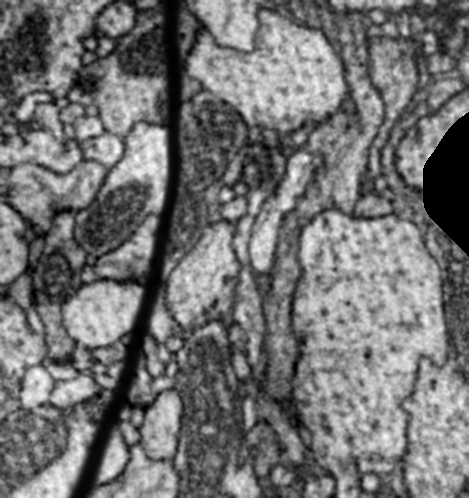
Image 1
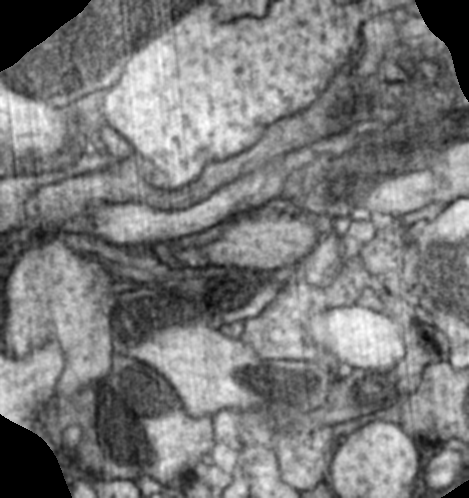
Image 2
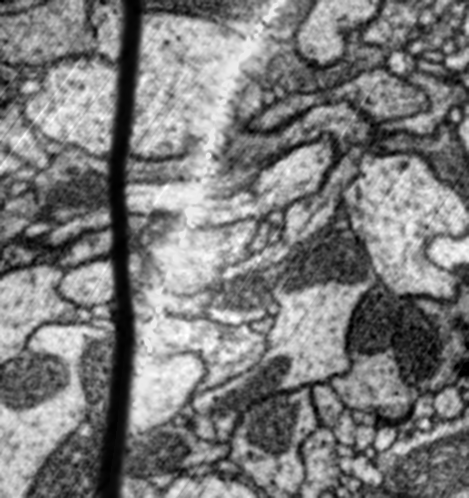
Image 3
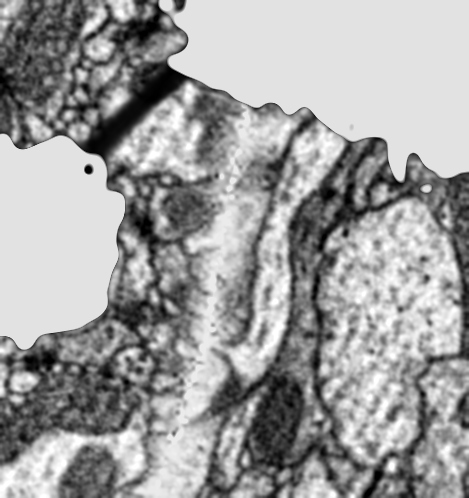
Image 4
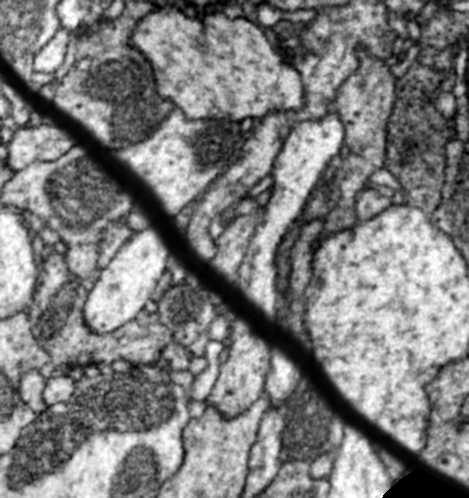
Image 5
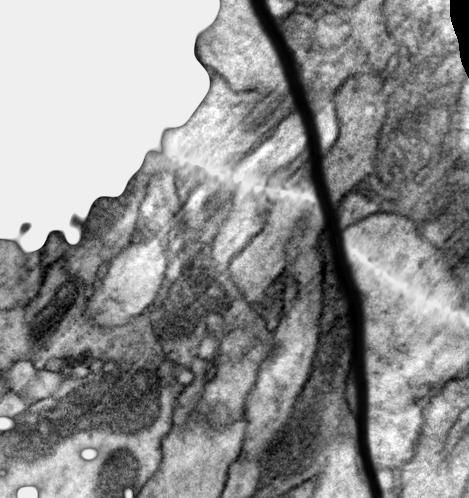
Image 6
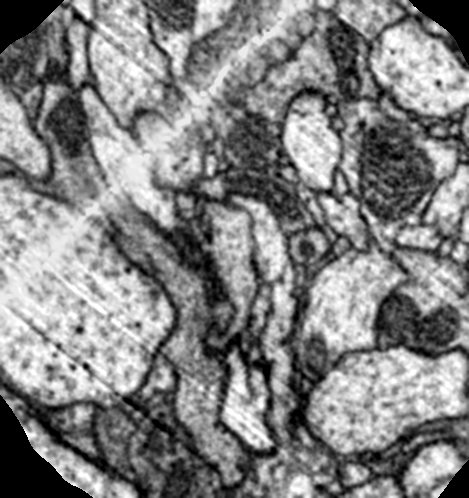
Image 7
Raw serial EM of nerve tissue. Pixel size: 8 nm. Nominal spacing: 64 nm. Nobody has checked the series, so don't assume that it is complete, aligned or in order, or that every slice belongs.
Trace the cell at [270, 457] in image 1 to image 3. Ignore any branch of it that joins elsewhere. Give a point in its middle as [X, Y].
[9, 221]

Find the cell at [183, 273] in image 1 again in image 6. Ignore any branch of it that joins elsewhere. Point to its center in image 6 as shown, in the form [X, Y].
[260, 271]

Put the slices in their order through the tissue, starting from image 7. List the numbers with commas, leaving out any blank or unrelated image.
7, 6, 5, 4, 3, 2, 1

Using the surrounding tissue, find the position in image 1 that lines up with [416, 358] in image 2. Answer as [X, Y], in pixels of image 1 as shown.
[58, 339]

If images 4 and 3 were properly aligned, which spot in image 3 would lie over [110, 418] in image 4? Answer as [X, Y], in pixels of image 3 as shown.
[95, 356]

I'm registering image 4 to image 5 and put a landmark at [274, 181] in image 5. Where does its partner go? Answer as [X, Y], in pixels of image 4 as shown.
[289, 160]

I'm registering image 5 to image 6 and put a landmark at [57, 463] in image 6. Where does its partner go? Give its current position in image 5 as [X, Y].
[73, 468]

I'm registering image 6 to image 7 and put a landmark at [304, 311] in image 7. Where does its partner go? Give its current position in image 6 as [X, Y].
[239, 150]

